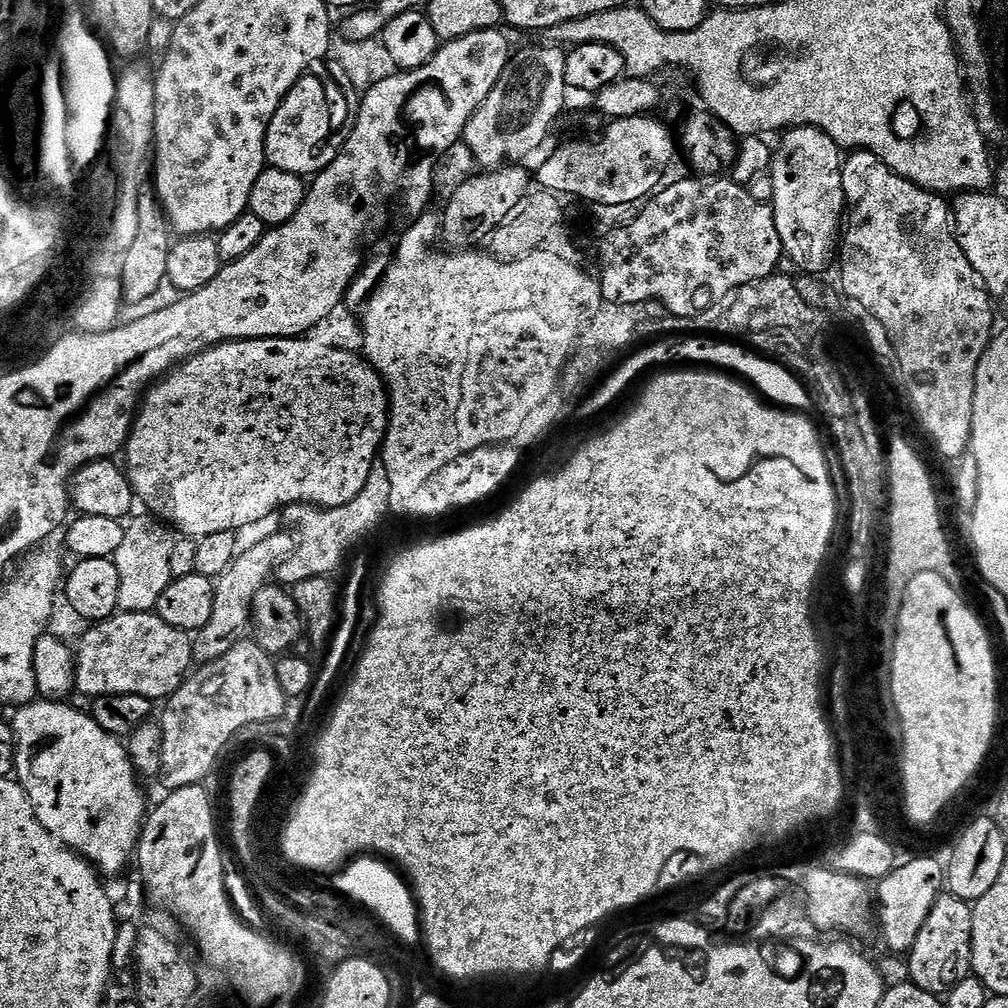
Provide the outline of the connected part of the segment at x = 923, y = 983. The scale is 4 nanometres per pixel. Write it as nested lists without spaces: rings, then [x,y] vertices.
[[[945,894],[937,899],[906,956],[907,979],[911,983],[918,985],[922,990],[937,994],[947,993],[957,983],[956,971],[959,970],[960,963],[965,963],[966,957],[972,951],[971,918],[971,907],[960,897]]]

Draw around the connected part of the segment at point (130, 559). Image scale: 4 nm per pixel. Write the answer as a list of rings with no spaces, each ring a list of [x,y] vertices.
[[[143,515],[128,522],[122,543],[112,557],[119,574],[119,609],[124,612],[153,611],[174,579],[171,558],[177,537],[151,515]]]

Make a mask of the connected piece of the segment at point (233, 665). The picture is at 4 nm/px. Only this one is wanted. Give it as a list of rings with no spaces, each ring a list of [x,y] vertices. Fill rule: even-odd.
[[[237,643],[228,653],[196,670],[200,672],[193,671],[182,682],[179,689],[172,693],[170,708],[166,709],[162,718],[158,720],[162,729],[158,769],[160,768],[164,778],[162,784],[165,791],[176,791],[185,788],[186,785],[205,781],[205,777],[213,770],[222,750],[227,744],[229,746],[240,728],[254,722],[267,722],[269,718],[281,717],[285,713],[286,698],[276,680],[275,669],[262,668],[263,657],[258,655],[255,647],[249,647]]]

